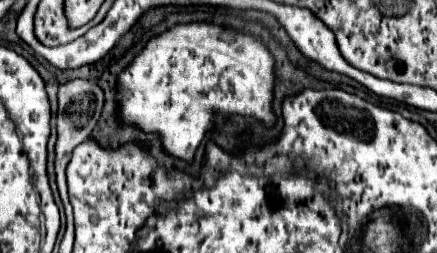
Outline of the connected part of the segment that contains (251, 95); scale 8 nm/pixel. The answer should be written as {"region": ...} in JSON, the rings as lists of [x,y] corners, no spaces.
{"region":[[[206,22],[182,24],[160,34],[158,38],[152,38],[146,48],[118,76],[120,118],[128,124],[138,124],[140,128],[144,128],[144,132],[158,132],[168,154],[190,162],[206,130],[210,128],[212,110],[224,116],[244,114],[255,120],[262,120],[266,126],[272,126],[274,112],[270,82],[274,82],[274,58],[260,38],[244,32],[220,30],[214,24]]]}

